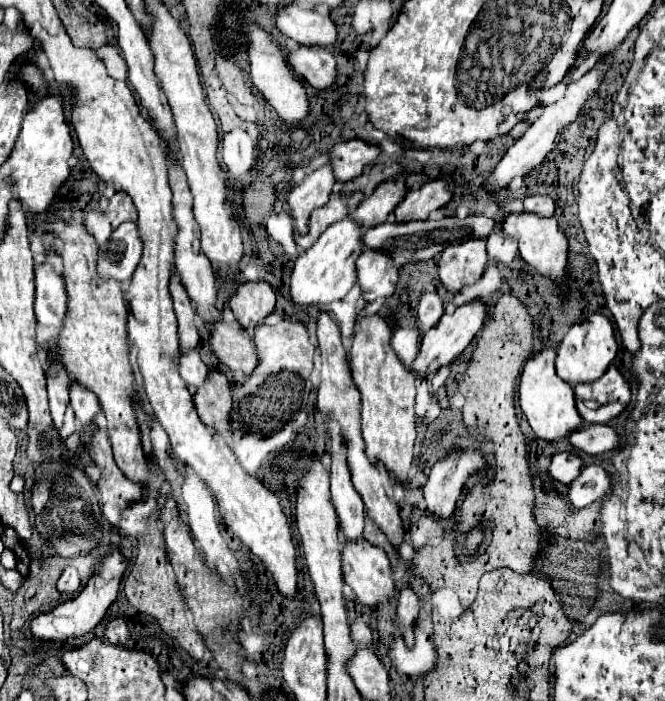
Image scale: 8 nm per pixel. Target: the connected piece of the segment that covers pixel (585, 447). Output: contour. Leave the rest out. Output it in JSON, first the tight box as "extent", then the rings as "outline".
{"extent":[568,425,622,455],"outline":[[[584,425],[574,431],[568,441],[588,455],[600,455],[618,451],[622,447],[622,437],[610,425]]]}

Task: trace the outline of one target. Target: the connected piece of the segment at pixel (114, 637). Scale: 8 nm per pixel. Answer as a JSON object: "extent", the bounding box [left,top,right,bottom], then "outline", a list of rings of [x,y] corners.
{"extent":[104,619,132,645],"outline":[[[110,619],[108,625],[106,625],[104,635],[112,645],[128,645],[128,641],[132,637],[124,619]]]}

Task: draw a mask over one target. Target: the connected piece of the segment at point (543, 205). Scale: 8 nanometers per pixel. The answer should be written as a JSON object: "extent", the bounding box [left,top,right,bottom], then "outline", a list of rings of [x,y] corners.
{"extent":[524,195,554,217],"outline":[[[530,195],[524,199],[524,209],[532,211],[540,217],[552,217],[554,215],[554,199],[548,195]]]}

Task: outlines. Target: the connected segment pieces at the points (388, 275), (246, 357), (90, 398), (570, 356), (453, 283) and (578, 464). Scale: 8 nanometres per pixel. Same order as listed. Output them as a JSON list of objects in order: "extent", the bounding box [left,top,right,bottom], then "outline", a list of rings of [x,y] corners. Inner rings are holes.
[{"extent":[358,251,400,303],"outline":[[[364,251],[358,257],[358,283],[362,287],[364,301],[372,303],[382,297],[390,297],[396,291],[400,267],[392,263],[392,257],[384,251]]]},{"extent":[208,321,258,375],"outline":[[[218,321],[214,331],[210,331],[208,341],[218,355],[220,363],[230,367],[232,371],[244,371],[250,375],[258,367],[258,351],[254,347],[252,335],[242,329],[236,321],[226,323]]]},{"extent":[70,383,102,425],"outline":[[[74,383],[72,391],[70,391],[70,405],[72,405],[76,417],[80,421],[84,421],[86,425],[92,425],[96,421],[96,415],[102,411],[98,397],[92,391],[88,391],[86,387],[82,387],[80,383],[78,383],[78,389]]]},{"extent":[556,313,618,385],"outline":[[[594,313],[582,323],[576,323],[562,339],[556,355],[556,371],[558,371],[558,377],[570,385],[590,383],[600,379],[606,373],[606,369],[610,367],[616,355],[618,355],[618,343],[616,343],[616,335],[610,319],[602,313]]]},{"extent":[438,239,486,293],"outline":[[[468,239],[464,243],[448,245],[438,261],[440,281],[452,293],[460,291],[464,285],[476,283],[486,269],[486,241]]]},{"extent":[550,453,584,483],"outline":[[[556,453],[550,463],[550,475],[562,483],[572,483],[582,473],[584,461],[578,453]]]}]

